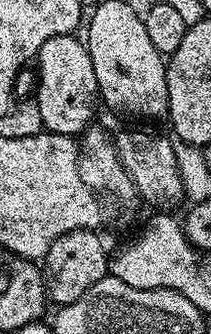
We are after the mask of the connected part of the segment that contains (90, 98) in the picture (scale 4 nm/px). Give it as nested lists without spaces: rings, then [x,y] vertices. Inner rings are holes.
[[[78,36],[54,37],[41,47],[39,64],[39,94],[43,128],[49,133],[60,133],[66,137],[82,134],[95,117],[95,103],[100,100],[97,76],[94,75],[93,61]]]

